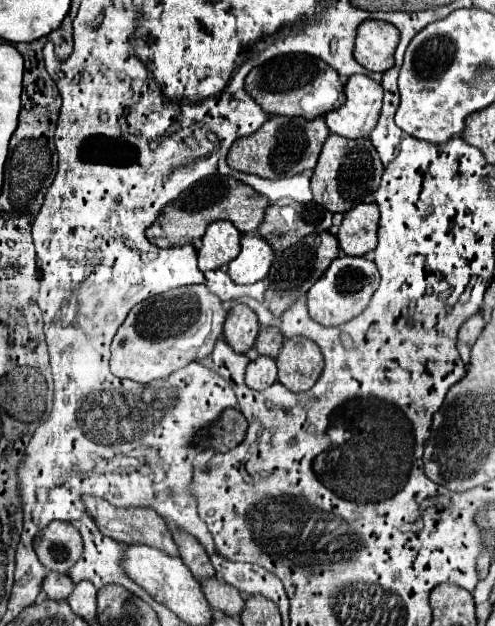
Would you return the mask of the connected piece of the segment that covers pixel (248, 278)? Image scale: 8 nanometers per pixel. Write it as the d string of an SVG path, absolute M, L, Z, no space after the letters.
M259 235L241 237L241 253L229 263L229 277L237 285L251 285L261 281L273 261L273 251Z

